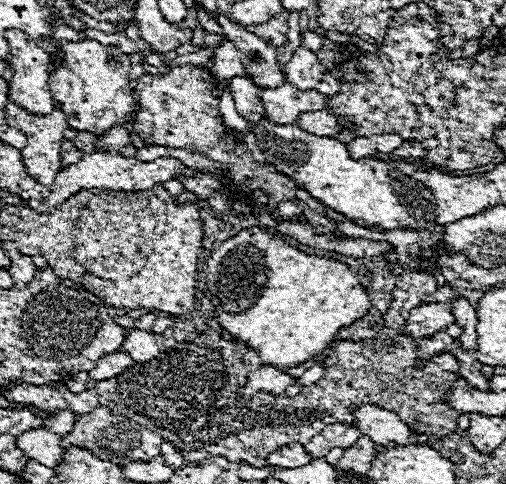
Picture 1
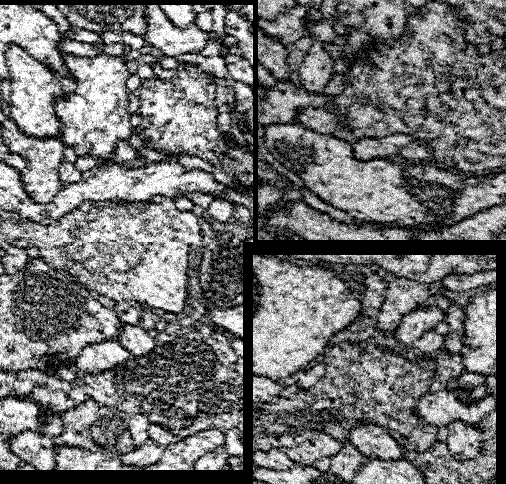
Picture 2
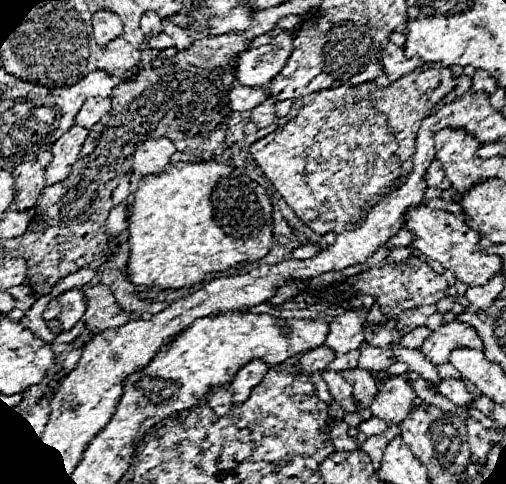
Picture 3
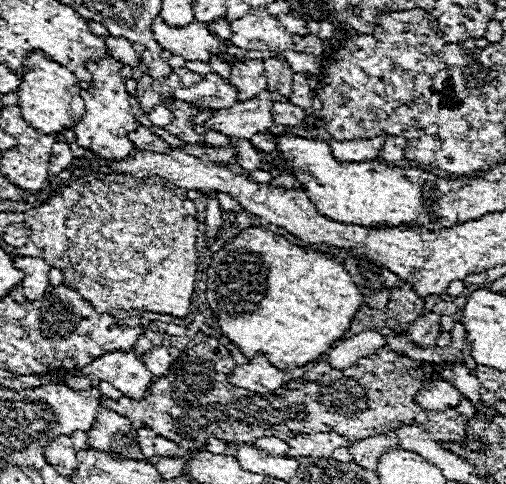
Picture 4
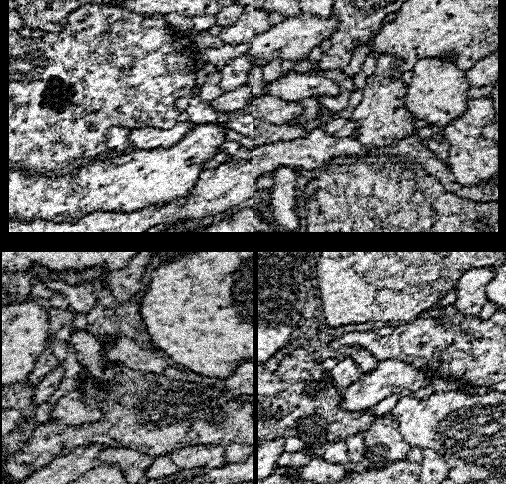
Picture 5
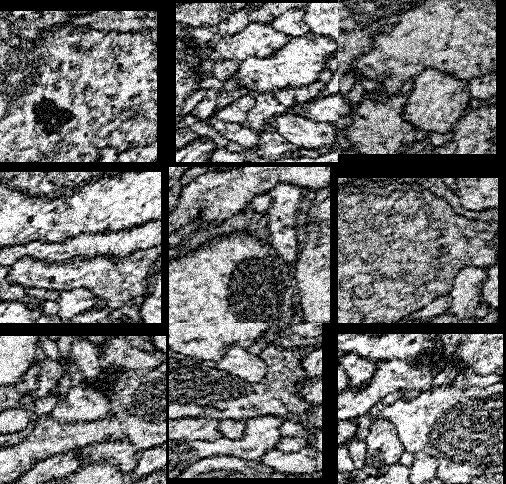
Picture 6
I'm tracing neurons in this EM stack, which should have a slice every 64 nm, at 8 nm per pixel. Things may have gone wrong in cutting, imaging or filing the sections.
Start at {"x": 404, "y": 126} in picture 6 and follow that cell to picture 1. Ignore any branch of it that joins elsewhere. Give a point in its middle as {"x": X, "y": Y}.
{"x": 93, "y": 81}

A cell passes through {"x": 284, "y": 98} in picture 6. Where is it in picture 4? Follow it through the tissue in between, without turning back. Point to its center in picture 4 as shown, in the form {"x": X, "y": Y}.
{"x": 221, "y": 66}

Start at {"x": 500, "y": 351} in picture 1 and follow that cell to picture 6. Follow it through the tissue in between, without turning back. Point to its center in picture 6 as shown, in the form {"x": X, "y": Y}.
{"x": 3, "y": 344}

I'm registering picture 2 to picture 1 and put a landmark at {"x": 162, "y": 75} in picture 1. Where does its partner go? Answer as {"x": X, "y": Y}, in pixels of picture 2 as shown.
{"x": 165, "y": 80}

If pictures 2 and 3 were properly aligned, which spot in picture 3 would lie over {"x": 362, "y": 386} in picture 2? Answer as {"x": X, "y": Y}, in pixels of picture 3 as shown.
{"x": 72, "y": 241}

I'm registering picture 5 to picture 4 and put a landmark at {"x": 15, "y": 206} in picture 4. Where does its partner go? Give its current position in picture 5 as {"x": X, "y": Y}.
{"x": 480, "y": 197}

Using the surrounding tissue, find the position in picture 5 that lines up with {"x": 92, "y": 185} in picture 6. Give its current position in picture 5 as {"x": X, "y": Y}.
{"x": 99, "y": 164}

